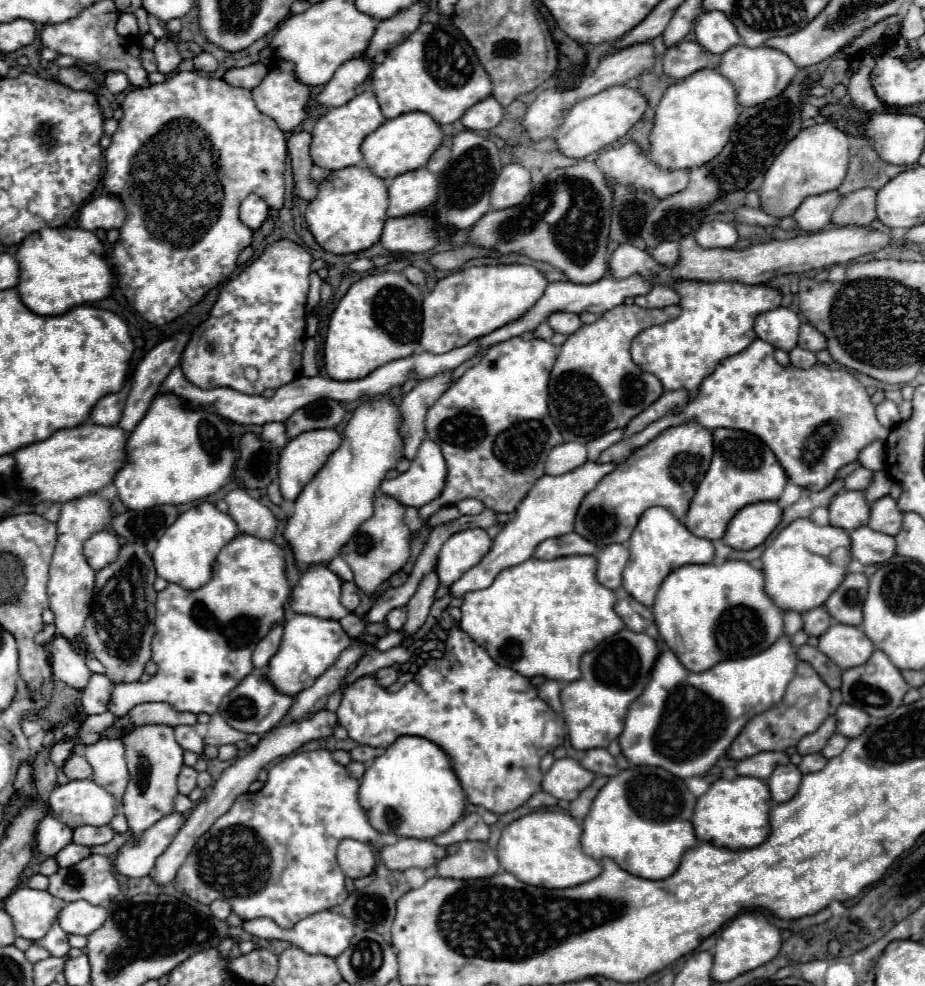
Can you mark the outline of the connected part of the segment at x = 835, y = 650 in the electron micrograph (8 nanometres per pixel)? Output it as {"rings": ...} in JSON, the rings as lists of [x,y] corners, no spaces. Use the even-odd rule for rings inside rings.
{"rings":[[[835,623],[827,629],[825,635],[819,637],[819,651],[823,651],[841,669],[849,669],[863,665],[875,647],[859,627]]]}

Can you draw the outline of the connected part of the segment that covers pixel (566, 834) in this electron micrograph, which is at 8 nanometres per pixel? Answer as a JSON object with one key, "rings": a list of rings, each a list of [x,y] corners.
{"rings":[[[535,811],[529,813],[501,833],[497,859],[501,867],[515,873],[525,885],[547,887],[547,889],[567,889],[595,879],[601,873],[601,863],[581,851],[581,823],[567,813],[559,811]]]}

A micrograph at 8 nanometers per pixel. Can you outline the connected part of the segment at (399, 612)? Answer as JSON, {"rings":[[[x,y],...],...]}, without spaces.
{"rings":[[[399,607],[399,609],[393,609],[389,615],[387,615],[387,625],[389,629],[401,629],[405,625],[405,619],[407,619],[407,609],[405,607]]]}

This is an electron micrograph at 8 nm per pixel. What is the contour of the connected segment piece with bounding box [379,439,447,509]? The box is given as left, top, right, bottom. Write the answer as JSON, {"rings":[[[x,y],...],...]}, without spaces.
{"rings":[[[425,439],[419,451],[421,465],[419,461],[411,461],[409,471],[401,473],[395,479],[385,479],[379,487],[385,495],[391,495],[399,503],[417,509],[439,497],[447,477],[447,465],[435,441]]]}

